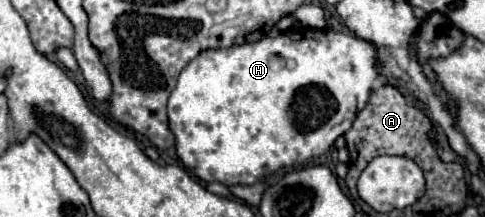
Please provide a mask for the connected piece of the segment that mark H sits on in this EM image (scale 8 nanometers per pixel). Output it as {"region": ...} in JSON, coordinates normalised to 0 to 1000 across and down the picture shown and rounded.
{"region":[[[629,124],[600,134],[575,171],[542,171],[530,198],[427,226],[373,327],[344,475],[365,714],[423,843],[452,834],[468,862],[489,843],[518,853],[575,770],[633,751],[666,714],[699,622],[724,594],[732,530],[757,484],[769,373],[781,346],[777,272],[777,217],[765,189],[682,134]]]}

